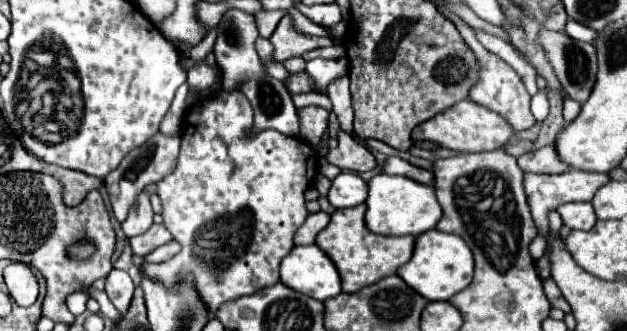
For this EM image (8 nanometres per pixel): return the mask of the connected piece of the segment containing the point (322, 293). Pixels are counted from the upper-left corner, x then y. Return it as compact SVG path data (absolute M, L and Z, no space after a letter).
M316 244L294 246L290 254L282 258L280 282L320 302L340 294L338 270Z

